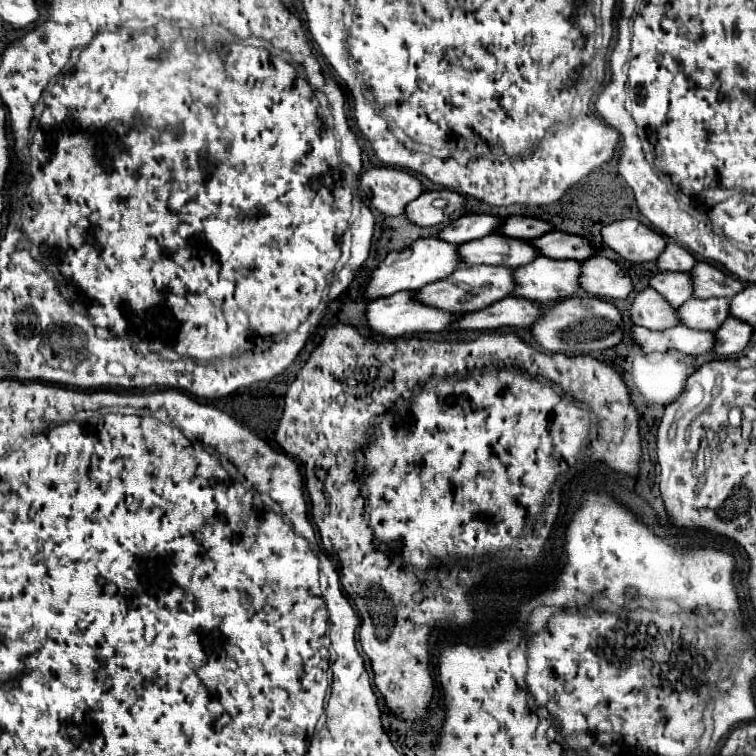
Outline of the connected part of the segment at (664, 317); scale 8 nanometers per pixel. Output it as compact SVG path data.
M650 288L634 294L630 302L630 320L632 324L648 330L666 330L678 324L678 318L674 318L674 308L666 306L666 302L662 302L662 298L658 298L658 294Z

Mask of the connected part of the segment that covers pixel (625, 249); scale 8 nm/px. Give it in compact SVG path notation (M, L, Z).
M618 220L606 224L600 234L602 242L628 262L650 262L658 258L666 246L664 236L638 220Z

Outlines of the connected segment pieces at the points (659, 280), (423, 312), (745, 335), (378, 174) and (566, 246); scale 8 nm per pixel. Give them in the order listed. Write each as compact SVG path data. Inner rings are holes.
M658 272L650 278L650 288L654 288L670 306L678 308L690 298L690 276L688 272Z
M402 292L402 294L392 294L388 298L378 298L368 304L364 310L366 316L366 326L372 332L372 336L386 336L386 338L410 338L416 334L424 332L440 332L444 330L454 318L460 318L462 314L442 314L440 310L430 310L430 306L418 306L410 298L414 292Z
M726 318L724 324L714 332L714 346L712 352L720 358L736 356L740 354L752 334L752 326L746 326L742 322L734 322L734 318Z
M370 168L368 172L362 174L360 178L360 188L362 192L366 194L366 188L370 190L370 204L380 210L382 214L388 214L388 216L400 216L404 214L404 206L406 202L418 198L418 194L422 194L422 184L418 178L414 178L412 174L404 172L404 170L398 170L398 168Z
M546 232L540 238L532 238L530 244L536 248L536 252L540 256L552 258L552 260L580 260L582 258L590 258L594 254L594 248L576 234L568 234L568 232Z

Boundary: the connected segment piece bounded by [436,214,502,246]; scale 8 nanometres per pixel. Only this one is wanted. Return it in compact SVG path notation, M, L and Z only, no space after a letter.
M468 214L468 216L462 216L462 218L450 222L446 228L442 228L436 234L436 238L460 246L462 242L484 238L486 234L494 232L494 226L498 226L498 222L502 222L502 220L488 216L488 214Z

